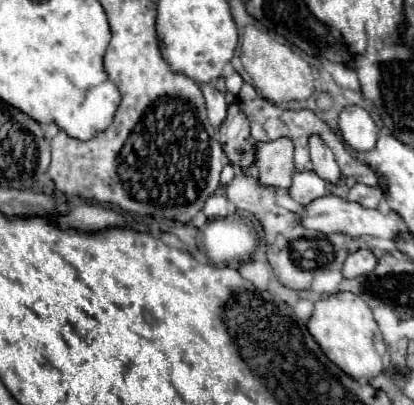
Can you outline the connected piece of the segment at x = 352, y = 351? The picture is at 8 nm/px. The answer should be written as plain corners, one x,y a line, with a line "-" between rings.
335,293
315,301
307,329
323,349
325,357
339,365
339,369
343,369
349,377
357,381
367,377
373,379
385,371
383,355
387,353
387,345
373,319
371,307
361,297
355,297
353,293

